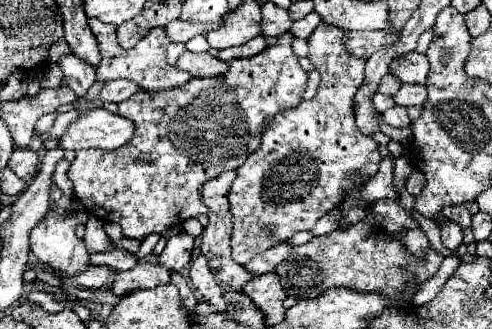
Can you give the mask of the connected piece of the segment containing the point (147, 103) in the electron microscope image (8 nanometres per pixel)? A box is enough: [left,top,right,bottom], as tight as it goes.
[68,34,306,240]

